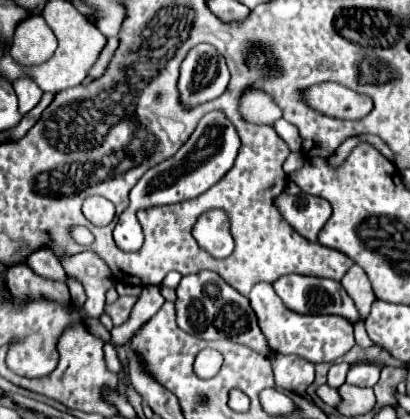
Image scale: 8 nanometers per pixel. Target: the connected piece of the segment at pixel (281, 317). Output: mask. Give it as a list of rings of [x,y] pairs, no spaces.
[[[260,282],[248,294],[250,306],[258,316],[258,324],[268,340],[268,346],[282,354],[298,354],[314,364],[332,362],[346,354],[356,342],[352,332],[352,322],[342,316],[302,316],[288,310],[268,282]]]

